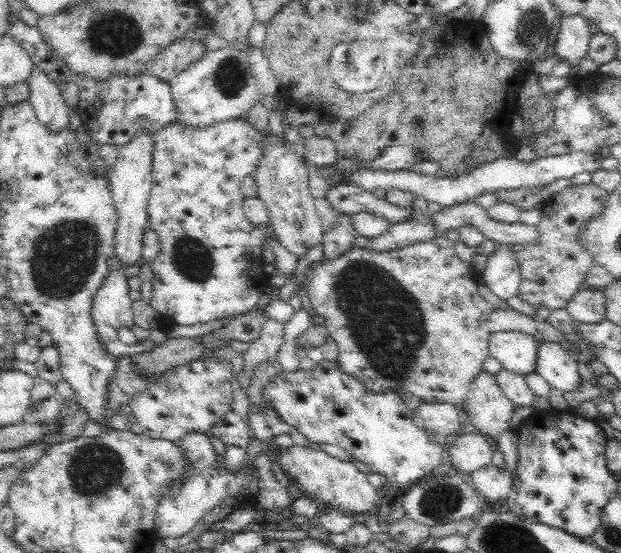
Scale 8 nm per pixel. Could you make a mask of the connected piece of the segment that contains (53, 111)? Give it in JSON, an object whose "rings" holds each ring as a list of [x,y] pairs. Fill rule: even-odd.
{"rings":[[[37,66],[33,67],[33,75],[27,82],[32,86],[29,101],[41,125],[51,133],[63,133],[70,127],[69,113],[72,109],[67,107],[57,83]]]}

